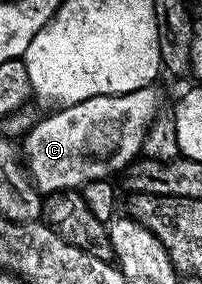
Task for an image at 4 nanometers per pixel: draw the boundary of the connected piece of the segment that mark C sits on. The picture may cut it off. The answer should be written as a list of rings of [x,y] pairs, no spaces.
[[[155,83],[149,85],[148,87],[140,87],[136,91],[131,93],[121,93],[115,97],[109,97],[108,95],[96,95],[92,99],[84,99],[80,103],[75,105],[64,105],[58,108],[55,108],[53,111],[47,112],[50,113],[47,117],[38,117],[37,120],[33,122],[33,125],[27,132],[25,136],[21,138],[20,141],[20,157],[24,162],[24,168],[34,186],[39,193],[43,195],[49,195],[51,193],[59,193],[65,189],[77,189],[81,190],[82,185],[87,185],[87,187],[93,186],[95,183],[102,183],[107,180],[106,177],[109,173],[118,173],[121,174],[125,170],[126,166],[131,164],[141,154],[142,144],[146,138],[146,132],[150,130],[150,126],[153,125],[154,120],[158,118],[159,113],[163,112],[164,105],[162,105],[162,89],[161,84]]]

